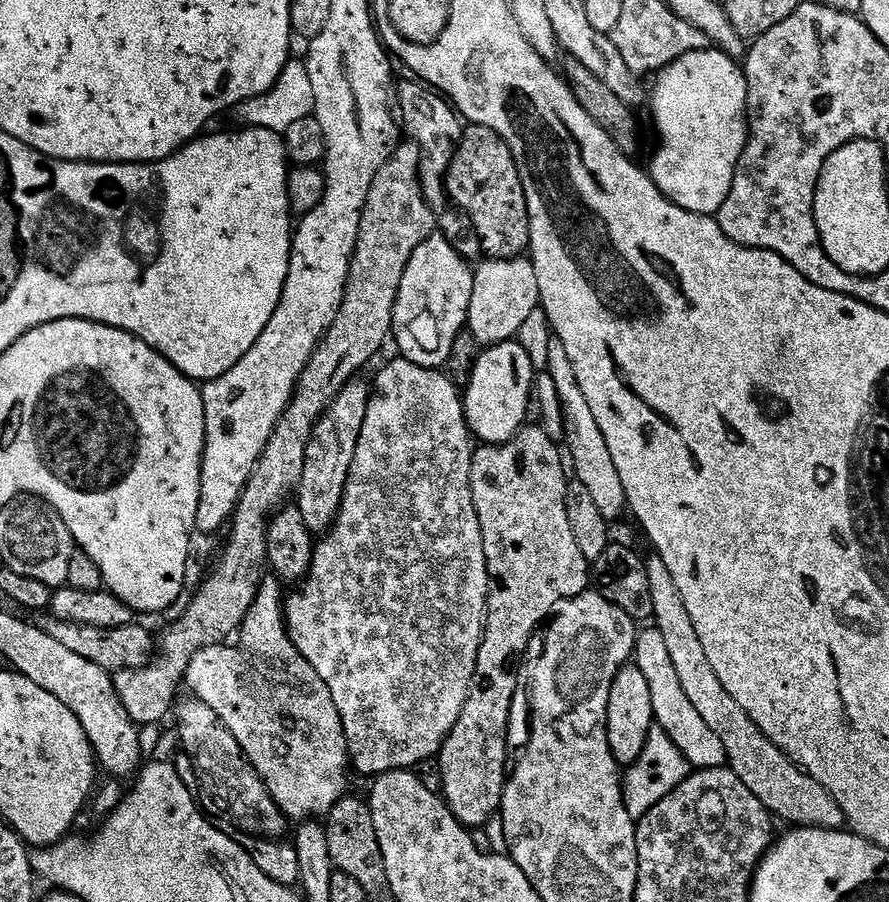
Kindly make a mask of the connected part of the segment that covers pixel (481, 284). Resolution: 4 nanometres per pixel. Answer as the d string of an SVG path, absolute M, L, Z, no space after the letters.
M515 256L513 260L483 261L484 265L474 272L474 290L470 294L467 331L481 346L504 344L519 337L524 323L540 308L538 274L534 274L531 259Z

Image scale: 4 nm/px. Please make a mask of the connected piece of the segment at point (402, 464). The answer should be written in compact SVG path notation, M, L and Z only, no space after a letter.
M395 358L376 376L376 388L371 393L366 422L358 438L358 450L354 450L354 462L346 482L340 513L327 532L319 537L312 549L312 565L308 575L297 587L293 596L285 599L284 623L288 626L288 636L294 642L298 654L318 670L318 674L330 686L334 706L342 718L342 730L346 734L348 759L367 778L375 778L387 772L402 772L415 769L415 764L423 760L439 757L440 747L454 730L462 706L472 689L474 666L478 662L478 650L482 646L484 627L488 621L488 567L486 550L482 538L482 526L474 510L470 470L474 437L468 430L464 417L464 402L457 385L443 371L423 368L403 358Z

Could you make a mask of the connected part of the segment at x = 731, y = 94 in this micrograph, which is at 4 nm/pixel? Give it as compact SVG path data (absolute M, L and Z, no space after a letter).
M709 46L686 54L668 68L663 68L655 77L656 85L650 88L652 120L656 123L656 136L660 139L660 145L652 156L652 181L667 200L699 216L715 217L722 202L726 202L726 194L730 194L736 173L736 163L744 149L748 87L744 69L736 63L726 52Z

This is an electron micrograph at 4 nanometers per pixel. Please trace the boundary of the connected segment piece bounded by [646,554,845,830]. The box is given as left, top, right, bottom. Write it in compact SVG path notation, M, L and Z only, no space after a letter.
M652 554L647 557L648 577L650 578L650 598L654 602L652 620L666 638L666 647L670 658L674 661L674 671L678 674L678 682L682 682L682 690L686 698L690 698L694 710L722 738L722 746L726 746L728 755L727 767L731 768L742 782L746 782L746 790L766 806L773 817L789 820L789 825L801 828L834 828L837 830L845 827L844 815L834 802L834 798L827 790L809 776L792 760L784 755L758 726L726 694L722 682L718 682L718 674L710 670L710 662L706 662L706 650L702 650L702 642L698 639L698 633L694 631L694 622L690 622L690 613L686 610L686 602L682 602L682 594L678 594L678 586L674 586L674 577L670 570L666 570L666 562L662 558Z

